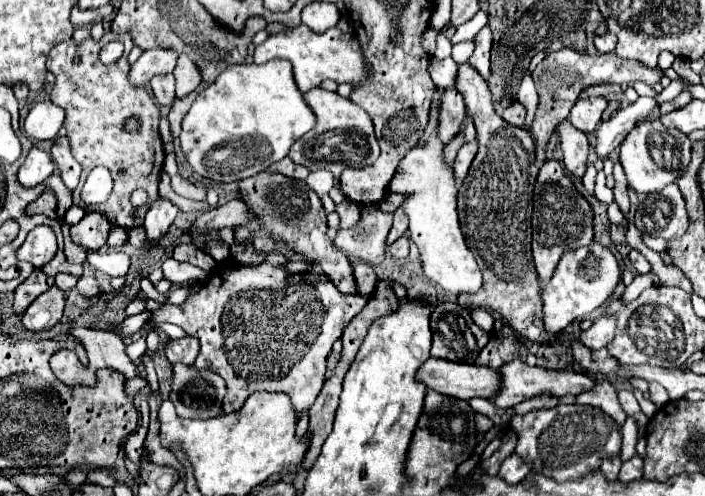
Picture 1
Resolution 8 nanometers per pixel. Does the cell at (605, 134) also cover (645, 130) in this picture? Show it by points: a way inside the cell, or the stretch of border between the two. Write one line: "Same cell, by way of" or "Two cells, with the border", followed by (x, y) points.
Two cells, with the border (619, 147), (626, 138), (626, 135), (636, 126), (636, 123), (650, 118)

